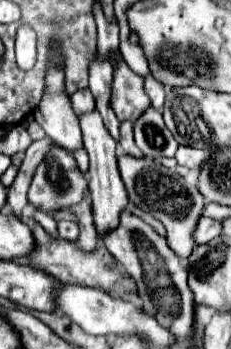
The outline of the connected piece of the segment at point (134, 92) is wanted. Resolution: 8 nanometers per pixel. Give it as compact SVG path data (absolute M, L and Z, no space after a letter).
M112 51L112 63L114 79L110 91L110 107L114 109L118 121L134 123L150 107L150 97L144 91L144 77L126 65L120 51Z

